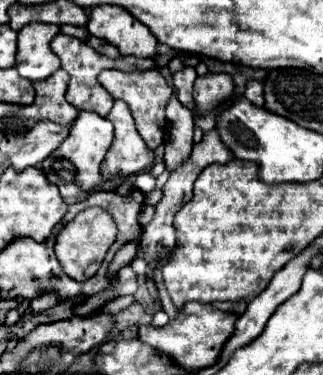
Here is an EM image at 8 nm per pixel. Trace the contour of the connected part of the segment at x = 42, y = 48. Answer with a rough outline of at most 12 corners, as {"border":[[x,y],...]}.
{"border":[[56,24],[18,32],[16,70],[44,80],[60,60],[50,50]]}

